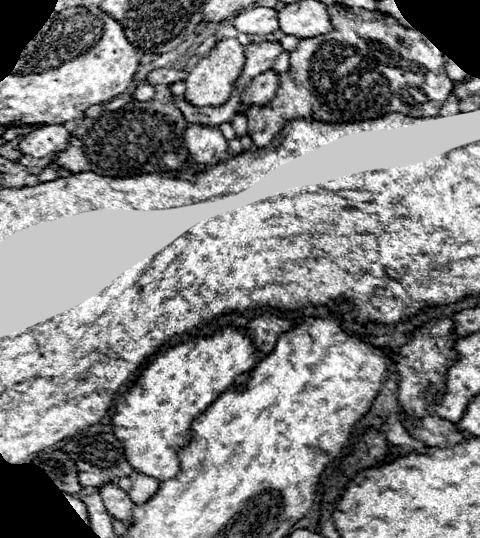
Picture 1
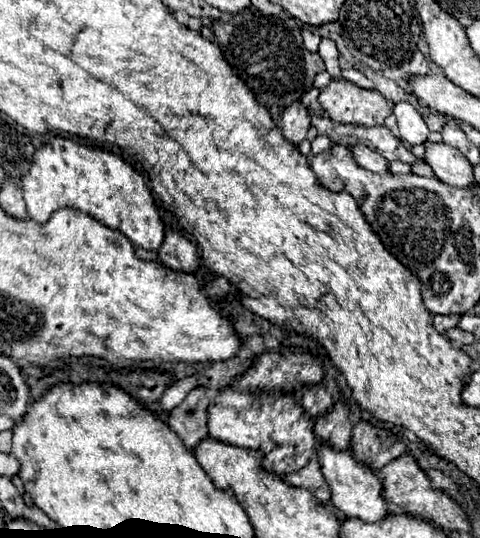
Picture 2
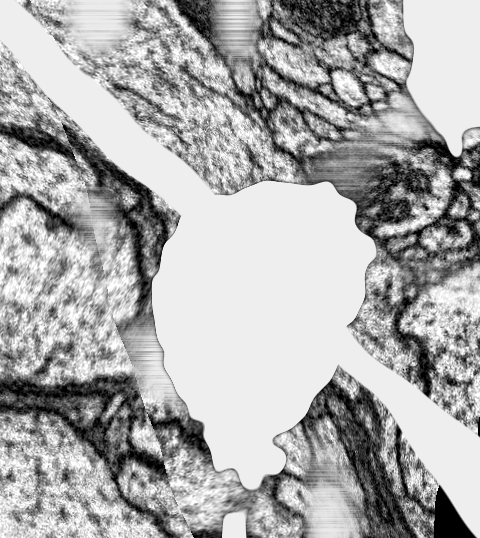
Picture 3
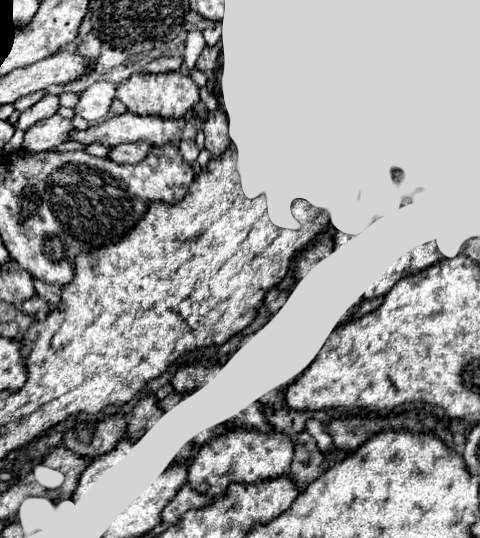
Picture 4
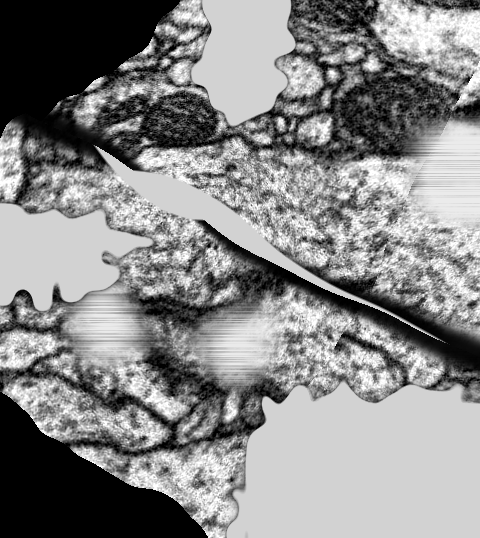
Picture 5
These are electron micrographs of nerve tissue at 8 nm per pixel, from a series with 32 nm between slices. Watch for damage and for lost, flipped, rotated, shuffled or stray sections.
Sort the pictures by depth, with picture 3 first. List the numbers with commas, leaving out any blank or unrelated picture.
3, 4, 2, 5, 1

